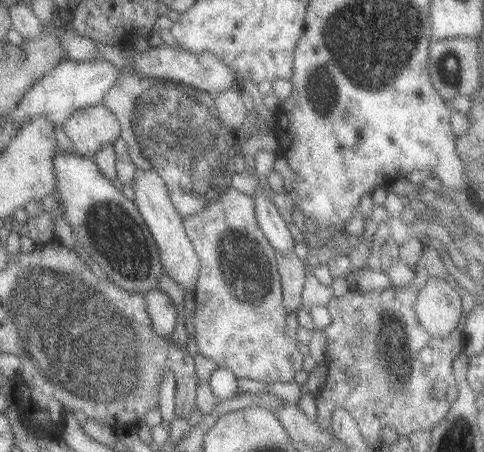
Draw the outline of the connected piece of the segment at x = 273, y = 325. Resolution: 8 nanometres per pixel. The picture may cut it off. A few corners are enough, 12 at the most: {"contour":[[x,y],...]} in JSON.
{"contour":[[231,187],[182,226],[197,353],[287,383],[276,255]]}

